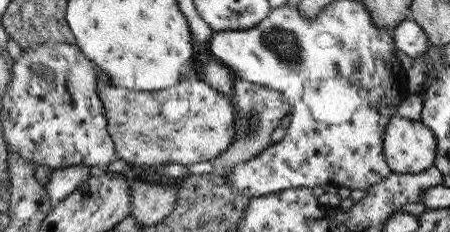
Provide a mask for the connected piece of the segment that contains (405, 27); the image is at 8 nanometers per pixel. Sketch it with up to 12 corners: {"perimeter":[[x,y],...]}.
{"perimeter":[[410,16],[392,30],[396,48],[415,59],[429,50]]}

